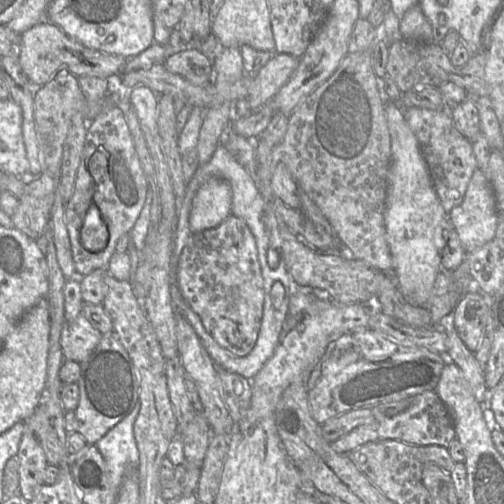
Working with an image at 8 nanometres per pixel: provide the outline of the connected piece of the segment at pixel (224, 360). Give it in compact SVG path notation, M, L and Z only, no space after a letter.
M223 145L217 146L207 164L200 165L198 167L193 177L187 182L183 197L177 197L176 209L178 225L176 235L173 240L173 255L179 256L181 254L182 249L192 235L188 223L191 200L199 186L212 177L222 178L228 182L231 188L231 213L242 219L247 224L256 241L265 296L261 325L253 349L246 356L238 356L222 348L205 330L200 317L185 303L175 281L171 284L170 289L172 303L174 312L177 315L183 315L183 317L185 317L193 326L202 346L218 368L223 368L230 372L239 374L244 378L252 379L274 353L284 322L288 317L289 301L291 296L297 293L299 288L304 287L299 287L294 282L291 275L288 273L283 257L278 250L281 248L283 238L279 221L272 212L270 203L263 199L246 169Z

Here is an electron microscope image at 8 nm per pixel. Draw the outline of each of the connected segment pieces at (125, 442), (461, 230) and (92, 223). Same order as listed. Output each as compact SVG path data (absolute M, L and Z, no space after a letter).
M137 402L132 411L111 428L95 445L101 453L108 470L112 484L120 489L125 477L133 468L137 468L139 462L139 452L133 434L133 425L140 410Z
M482 169L475 170L462 203L451 209L448 216L467 253L495 237L498 223L496 201Z
M91 203L81 228L80 238L84 248L91 252L104 250L109 241L109 230L96 204Z

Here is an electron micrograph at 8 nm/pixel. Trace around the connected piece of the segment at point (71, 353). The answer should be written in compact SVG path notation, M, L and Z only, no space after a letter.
M79 314L61 331L61 347L66 360L81 363L102 338L102 334Z

